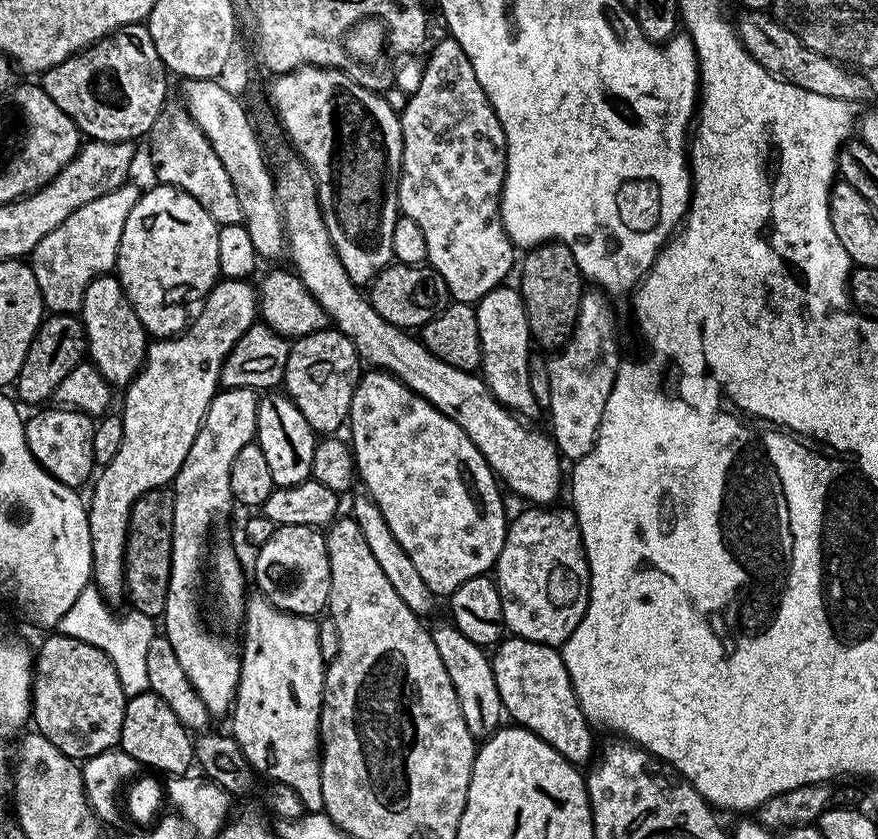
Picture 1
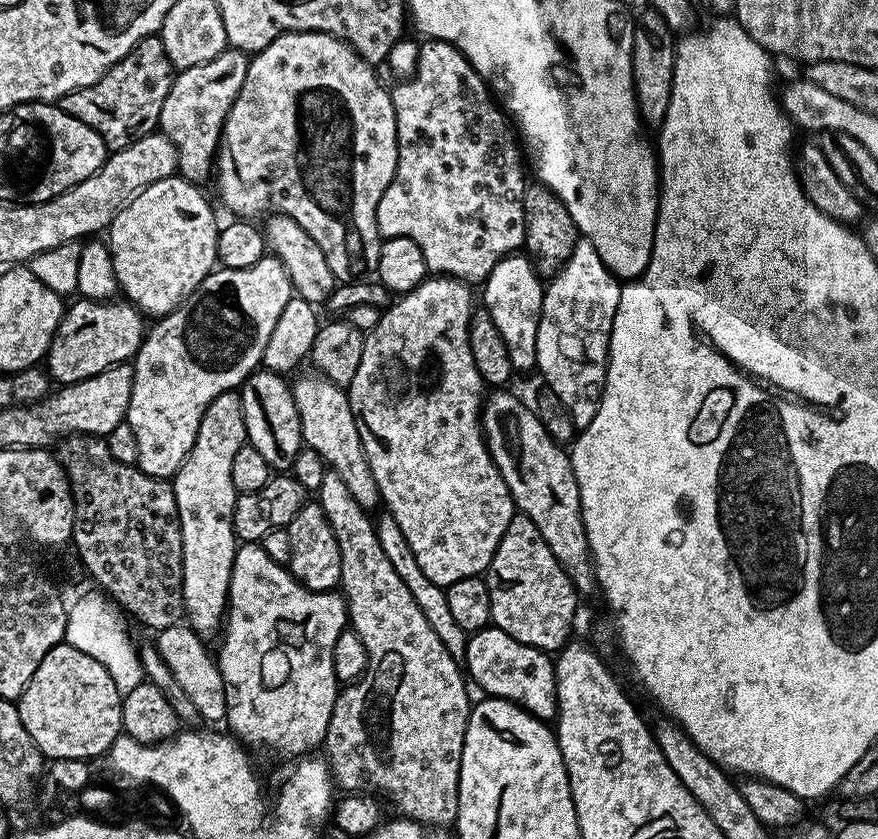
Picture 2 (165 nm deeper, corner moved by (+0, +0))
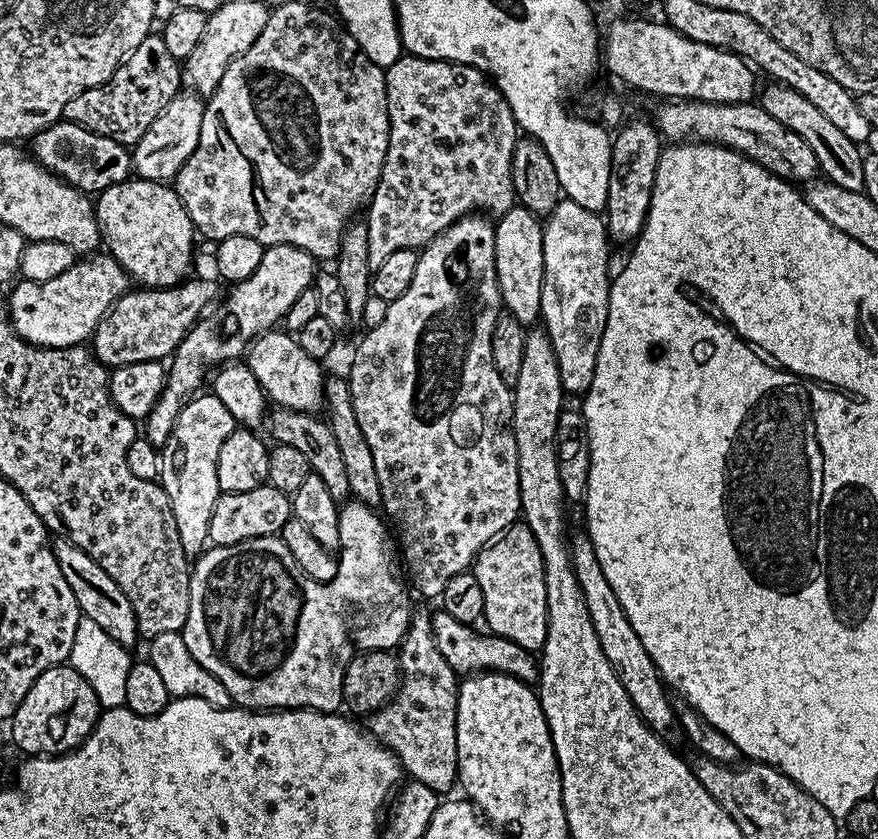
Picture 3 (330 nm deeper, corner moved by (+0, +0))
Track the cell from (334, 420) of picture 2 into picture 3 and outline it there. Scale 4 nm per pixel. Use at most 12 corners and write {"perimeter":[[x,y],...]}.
{"perimeter":[[273,330],[246,353],[273,405],[313,414],[326,375],[295,335]]}

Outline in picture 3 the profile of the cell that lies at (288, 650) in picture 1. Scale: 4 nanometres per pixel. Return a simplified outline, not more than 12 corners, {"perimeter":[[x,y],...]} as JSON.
{"perimeter":[[381,513],[336,577],[279,535],[190,568],[186,647],[249,710],[339,713],[414,608]]}

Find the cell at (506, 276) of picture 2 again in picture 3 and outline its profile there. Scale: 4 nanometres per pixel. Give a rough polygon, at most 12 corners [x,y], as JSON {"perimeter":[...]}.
{"perimeter":[[517,206],[494,224],[503,311],[540,320],[544,224]]}

